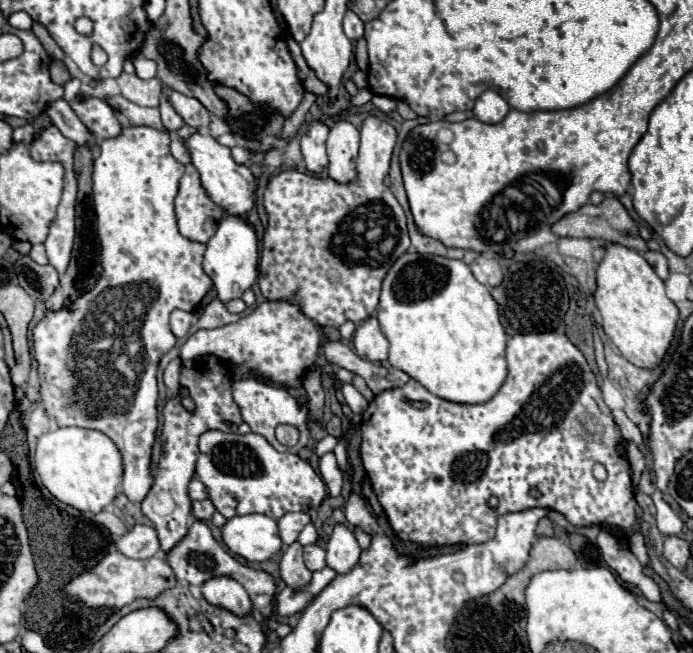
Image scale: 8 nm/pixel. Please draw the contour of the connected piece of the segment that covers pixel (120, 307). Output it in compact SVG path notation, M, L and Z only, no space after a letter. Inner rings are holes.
M130 126L124 128L120 136L100 142L92 174L96 230L100 236L100 280L76 300L68 300L58 312L46 312L32 328L34 358L40 376L40 402L46 416L56 420L58 426L80 426L106 434L122 454L122 488L132 502L142 502L152 486L150 454L158 428L156 370L160 358L176 344L168 316L176 308L194 310L214 288L210 276L202 270L206 246L180 236L176 224L174 200L182 174L184 166L170 154L168 132L148 126Z

